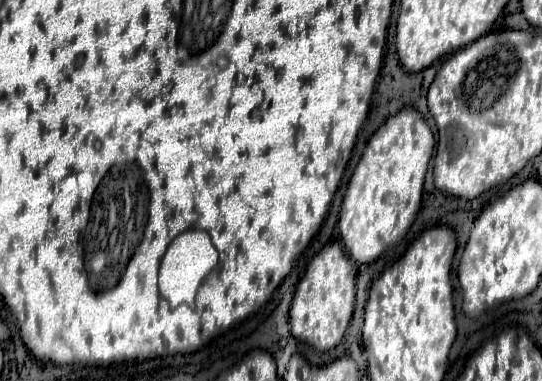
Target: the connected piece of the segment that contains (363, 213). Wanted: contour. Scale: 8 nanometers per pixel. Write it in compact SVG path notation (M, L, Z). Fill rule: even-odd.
M405 107L401 113L389 117L369 139L363 157L349 181L343 205L341 205L341 215L339 215L339 235L341 243L347 251L347 255L357 263L357 265L371 265L375 263L387 249L395 247L401 243L401 239L407 235L409 227L413 225L417 211L421 207L421 195L423 195L423 179L429 167L429 159L433 153L433 133L429 125L423 121L419 111L413 107Z

